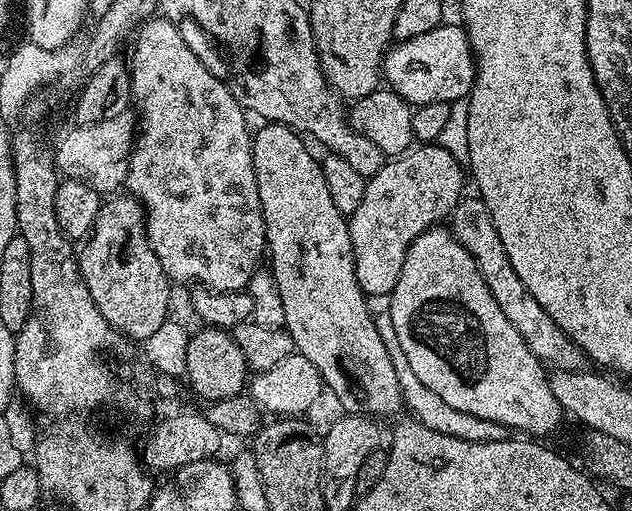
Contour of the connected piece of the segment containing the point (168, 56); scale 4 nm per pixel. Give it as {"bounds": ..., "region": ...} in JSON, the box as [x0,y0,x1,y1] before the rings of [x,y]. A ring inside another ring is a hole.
{"bounds":[125,16,267,292],"region":[[[152,16],[134,31],[136,34],[135,39],[131,42],[129,69],[131,71],[130,97],[133,99],[134,109],[137,111],[137,133],[131,148],[131,156],[127,159],[125,190],[130,197],[137,199],[142,204],[143,213],[147,219],[149,244],[153,248],[153,252],[157,252],[157,260],[161,260],[161,268],[172,283],[196,282],[194,285],[199,288],[220,292],[239,292],[250,283],[256,270],[260,269],[262,262],[259,261],[262,258],[264,261],[267,244],[267,229],[263,219],[261,200],[257,192],[257,180],[253,172],[253,156],[251,155],[253,134],[250,129],[247,131],[248,115],[233,90],[230,90],[217,75],[211,74],[210,68],[195,55],[194,48],[183,39],[182,32],[175,26],[178,25],[172,19]]]}

